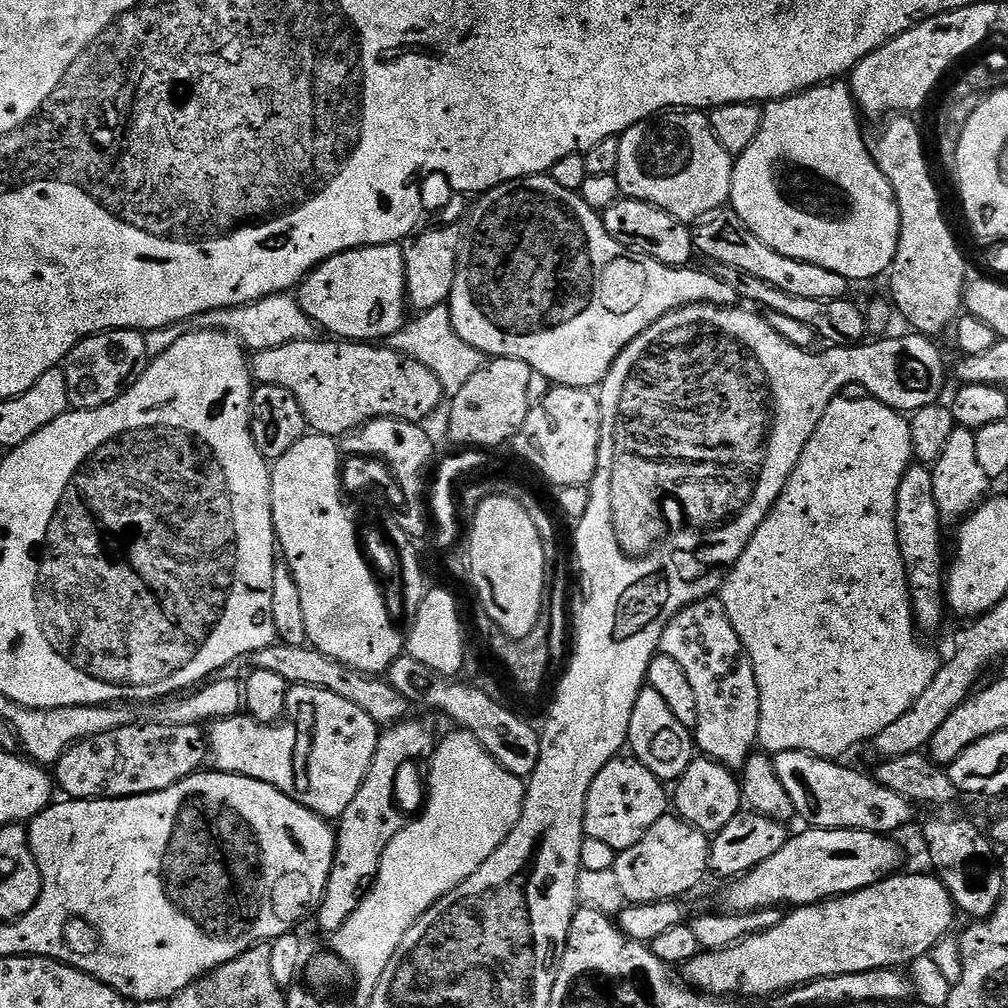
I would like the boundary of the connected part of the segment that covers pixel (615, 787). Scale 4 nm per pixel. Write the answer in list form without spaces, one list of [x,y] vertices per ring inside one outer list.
[[[624,759],[611,760],[598,770],[598,778],[590,782],[590,794],[586,794],[584,815],[585,836],[608,843],[617,854],[634,846],[634,842],[638,842],[670,808],[670,792],[664,789],[667,788],[665,781],[650,774],[636,759]]]

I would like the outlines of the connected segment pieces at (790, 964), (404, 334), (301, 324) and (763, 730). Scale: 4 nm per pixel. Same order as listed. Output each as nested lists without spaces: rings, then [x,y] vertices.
[[[912,872],[909,876],[905,874],[893,874],[885,880],[880,880],[874,886],[863,888],[857,892],[851,892],[845,896],[838,896],[831,900],[822,900],[818,904],[802,904],[793,907],[791,911],[785,915],[784,921],[778,926],[768,928],[765,932],[756,932],[753,936],[748,936],[744,940],[740,940],[736,944],[731,944],[729,948],[713,948],[711,950],[702,950],[694,958],[690,958],[690,962],[682,965],[682,980],[689,989],[695,990],[705,996],[715,996],[717,998],[733,998],[732,996],[776,996],[788,992],[791,988],[800,988],[804,984],[809,984],[815,980],[822,978],[834,978],[842,974],[858,974],[859,972],[869,972],[870,970],[878,970],[879,968],[891,968],[893,970],[903,969],[910,966],[918,958],[929,955],[931,950],[944,936],[949,935],[953,931],[952,923],[958,917],[958,909],[952,902],[952,896],[946,890],[944,883],[934,874],[923,876],[920,872]]]
[[[447,304],[432,307],[415,318],[414,321],[412,319],[407,321],[394,334],[385,337],[385,347],[426,366],[441,382],[445,395],[450,398],[456,396],[458,391],[466,386],[466,382],[484,367],[486,363],[484,353],[463,342],[462,338],[457,336]]]
[[[292,294],[267,296],[253,304],[243,304],[237,308],[219,308],[217,312],[206,312],[199,317],[199,327],[204,330],[226,332],[236,337],[245,349],[253,353],[274,350],[286,346],[286,342],[302,342],[317,339],[318,329],[313,320],[302,310],[299,299]]]
[[[837,396],[830,402],[826,414],[822,414],[822,422],[818,422],[818,430],[806,442],[806,450],[794,466],[794,474],[786,482],[782,494],[770,514],[758,526],[758,530],[750,538],[746,550],[725,575],[719,589],[718,599],[726,606],[726,614],[730,618],[730,626],[734,626],[734,634],[742,642],[750,662],[754,666],[754,678],[760,691],[760,739],[759,747],[765,753],[775,754],[794,750],[808,752],[811,756],[819,756],[822,760],[839,761],[851,748],[859,746],[863,740],[875,741],[886,726],[891,726],[906,714],[922,698],[926,686],[934,682],[942,663],[926,645],[920,641],[916,616],[912,613],[912,595],[908,589],[908,571],[902,562],[902,550],[896,537],[896,503],[898,502],[898,486],[902,482],[902,474],[914,463],[912,443],[910,442],[910,426],[908,420],[899,412],[895,412],[882,401],[869,398],[862,402],[850,402],[849,399]]]

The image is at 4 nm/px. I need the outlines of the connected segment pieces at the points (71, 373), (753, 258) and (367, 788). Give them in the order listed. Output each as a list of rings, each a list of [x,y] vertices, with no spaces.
[[[115,328],[113,332],[99,332],[87,336],[63,362],[66,374],[66,394],[73,409],[101,408],[114,402],[148,369],[144,333],[134,328]]]
[[[731,210],[713,212],[711,216],[701,219],[692,233],[692,247],[699,255],[701,252],[706,259],[713,260],[719,266],[754,274],[754,278],[762,278],[762,282],[770,282],[770,286],[778,286],[778,290],[786,290],[786,294],[794,298],[843,300],[849,295],[850,281],[842,278],[842,274],[834,274],[834,270],[822,270],[822,266],[786,258],[770,250],[762,238],[741,226],[738,214]]]
[[[405,718],[399,724],[385,727],[381,731],[370,770],[358,794],[354,794],[354,802],[346,806],[335,825],[334,862],[330,866],[324,899],[319,901],[314,912],[317,926],[328,932],[327,934],[335,934],[344,925],[346,918],[350,918],[350,914],[358,910],[364,893],[372,887],[372,881],[378,874],[382,854],[386,854],[386,846],[390,846],[390,842],[404,829],[406,817],[400,809],[399,796],[412,796],[419,788],[421,791],[422,780],[419,780],[408,767],[419,760],[431,761],[438,736],[435,736],[422,721],[412,719]]]

